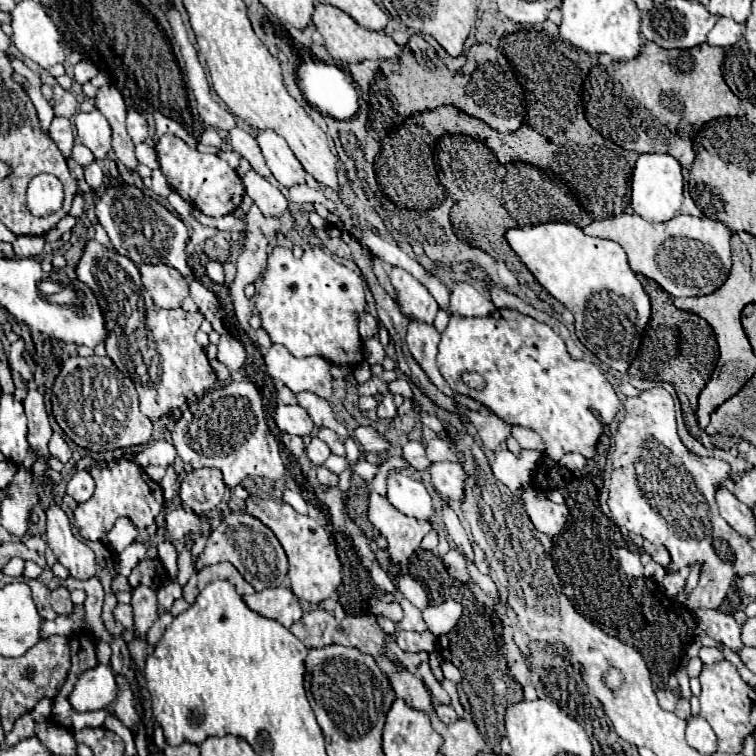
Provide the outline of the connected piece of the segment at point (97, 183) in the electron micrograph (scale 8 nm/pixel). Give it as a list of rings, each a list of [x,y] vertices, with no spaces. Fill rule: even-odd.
[[[93,161],[91,165],[87,165],[87,167],[83,169],[83,173],[85,173],[85,181],[87,181],[93,189],[101,187],[101,183],[103,183],[103,171],[101,171],[101,167],[99,167],[97,161]]]

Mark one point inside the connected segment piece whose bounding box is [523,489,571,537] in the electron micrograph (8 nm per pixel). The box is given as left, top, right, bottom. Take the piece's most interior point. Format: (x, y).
(551, 519)

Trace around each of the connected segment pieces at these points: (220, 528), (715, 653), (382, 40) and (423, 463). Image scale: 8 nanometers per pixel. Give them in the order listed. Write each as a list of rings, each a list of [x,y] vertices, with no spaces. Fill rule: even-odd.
[[[245,511],[229,513],[211,531],[205,551],[195,561],[195,569],[213,565],[219,561],[233,563],[239,569],[239,573],[245,577],[245,581],[249,581],[255,587],[255,591],[263,591],[267,587],[279,587],[279,585],[283,585],[283,581],[287,577],[287,555],[285,555],[281,543],[277,541],[275,533],[269,527],[265,527],[261,521],[257,521],[255,517],[247,515]]]
[[[703,647],[699,651],[699,659],[705,663],[705,665],[711,665],[711,663],[719,663],[725,659],[725,655],[719,651],[719,649],[709,649],[709,647]]]
[[[315,3],[313,23],[315,23],[317,31],[323,35],[327,51],[337,61],[357,63],[357,61],[365,61],[365,59],[393,59],[393,57],[399,57],[399,53],[401,53],[401,47],[389,35],[383,35],[383,33],[377,33],[377,31],[369,31],[369,29],[357,25],[347,13],[343,13],[341,9],[337,9],[333,5]]]
[[[407,441],[403,445],[403,457],[411,463],[411,467],[415,467],[417,471],[427,469],[431,463],[425,457],[425,445],[421,441]]]

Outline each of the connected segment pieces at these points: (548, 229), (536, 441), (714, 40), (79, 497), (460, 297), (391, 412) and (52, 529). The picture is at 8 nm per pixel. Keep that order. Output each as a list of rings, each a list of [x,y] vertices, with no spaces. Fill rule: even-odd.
[[[541,223],[505,233],[533,277],[575,317],[575,335],[605,365],[627,373],[651,317],[649,297],[627,263],[619,243],[589,237],[573,223]]]
[[[513,427],[513,437],[517,439],[517,443],[521,445],[521,449],[535,449],[535,451],[541,451],[543,445],[541,445],[541,437],[531,431],[531,429],[525,429],[525,427]]]
[[[719,17],[715,27],[707,35],[707,43],[713,47],[731,47],[745,35],[745,25],[735,23],[733,19]]]
[[[77,471],[73,479],[67,483],[67,495],[73,497],[77,503],[85,503],[87,499],[91,499],[93,489],[95,489],[93,477],[87,471]]]
[[[453,283],[449,313],[455,317],[483,317],[495,311],[495,305],[483,297],[471,283]]]
[[[389,393],[389,395],[385,395],[381,399],[381,403],[377,407],[377,417],[379,419],[385,419],[385,421],[391,421],[391,419],[397,417],[397,407],[393,403],[393,393]]]
[[[49,503],[47,511],[47,543],[57,555],[59,563],[69,569],[75,579],[89,579],[95,575],[95,555],[93,551],[79,541],[73,531],[67,513],[57,505]]]

